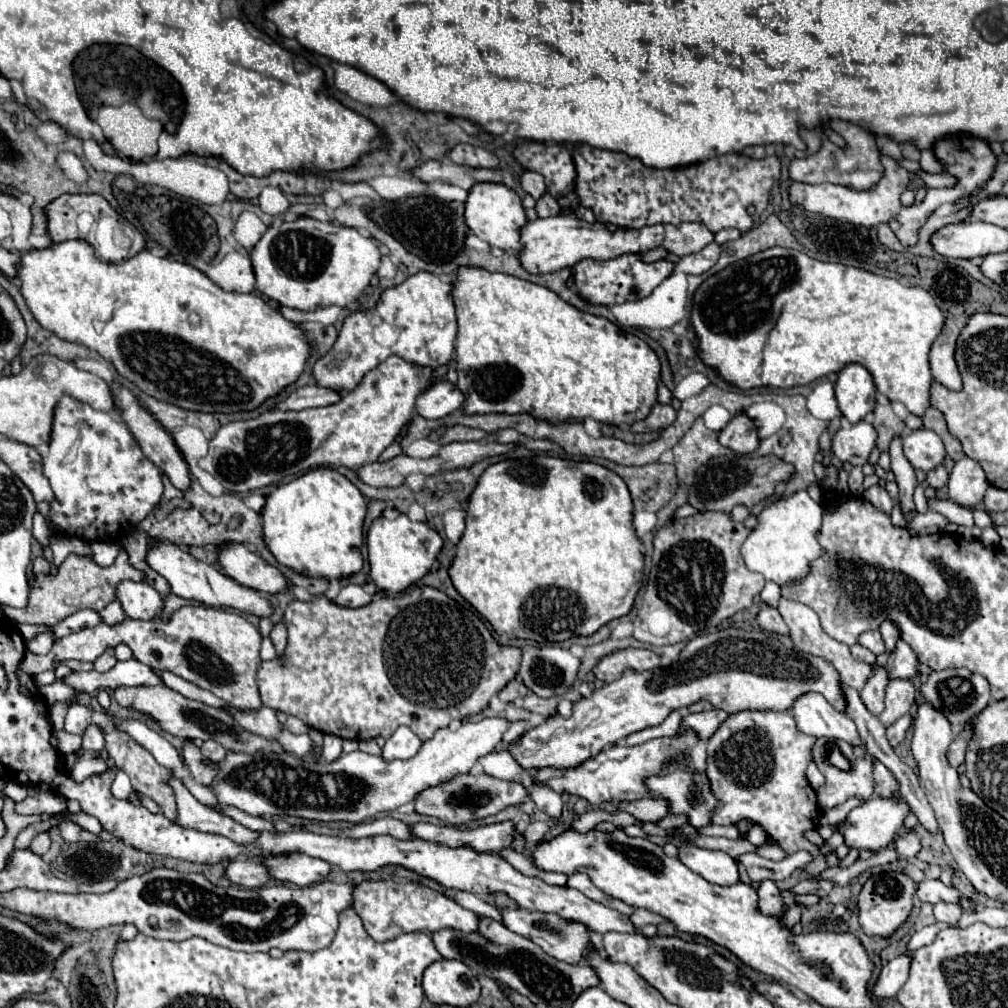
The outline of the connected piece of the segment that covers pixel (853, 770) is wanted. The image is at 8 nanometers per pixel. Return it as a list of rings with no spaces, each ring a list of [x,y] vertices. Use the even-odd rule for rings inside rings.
[[[818,739],[816,745],[814,745],[814,751],[812,751],[812,753],[814,753],[814,761],[816,761],[820,773],[826,777],[826,783],[816,791],[816,793],[818,793],[818,805],[820,805],[822,811],[836,807],[836,805],[848,801],[850,797],[856,797],[856,799],[860,799],[860,801],[868,801],[868,799],[874,795],[874,787],[876,787],[874,777],[872,777],[872,767],[874,767],[874,765],[872,765],[872,761],[856,759],[854,753],[852,753],[850,743],[846,743],[846,741]],[[834,745],[838,745],[840,751],[842,751],[842,755],[850,761],[850,771],[840,771],[840,769],[836,769],[836,767],[828,761],[828,751],[830,751],[830,747],[834,747]]]

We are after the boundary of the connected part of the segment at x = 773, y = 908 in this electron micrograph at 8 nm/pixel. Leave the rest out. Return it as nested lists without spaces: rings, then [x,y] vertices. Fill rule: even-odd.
[[[762,881],[758,889],[758,907],[766,915],[782,915],[784,913],[784,903],[780,897],[780,889],[776,887],[774,881]]]

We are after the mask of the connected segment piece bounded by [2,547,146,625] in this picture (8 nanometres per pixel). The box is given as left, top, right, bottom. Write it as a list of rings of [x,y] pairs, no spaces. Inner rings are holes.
[[[122,547],[116,561],[110,567],[102,567],[98,563],[92,561],[92,557],[84,557],[84,555],[70,555],[60,567],[58,567],[58,575],[52,577],[48,575],[48,569],[52,565],[46,559],[36,559],[34,563],[34,581],[30,583],[30,603],[26,607],[26,611],[14,611],[10,607],[2,607],[4,615],[14,619],[16,623],[30,623],[30,625],[56,625],[62,619],[66,619],[68,615],[80,611],[80,609],[104,609],[108,603],[112,603],[116,599],[116,587],[120,581],[124,579],[132,579],[132,581],[144,581],[146,575],[144,571],[136,569],[134,565],[130,565],[128,561],[128,553]]]

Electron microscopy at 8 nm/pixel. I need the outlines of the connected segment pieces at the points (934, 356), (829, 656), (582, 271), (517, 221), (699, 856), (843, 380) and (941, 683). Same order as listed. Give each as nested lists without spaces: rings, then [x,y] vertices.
[[[948,315],[946,327],[942,329],[942,335],[938,335],[938,339],[934,341],[932,351],[930,351],[932,375],[938,383],[948,387],[950,391],[962,391],[962,377],[960,377],[958,365],[954,359],[958,335],[960,335],[960,331],[958,331],[954,319]]]
[[[780,599],[778,611],[780,611],[782,619],[786,621],[786,625],[788,625],[788,629],[790,629],[792,643],[794,643],[800,651],[806,651],[806,653],[810,653],[810,655],[816,655],[816,657],[826,659],[826,661],[832,663],[834,669],[840,673],[840,681],[842,681],[844,685],[850,685],[850,687],[862,691],[862,687],[866,685],[866,681],[872,677],[872,671],[874,671],[874,669],[872,669],[868,663],[862,663],[862,661],[854,659],[852,653],[850,653],[850,647],[848,647],[848,645],[844,645],[844,643],[832,639],[830,635],[826,635],[824,629],[820,627],[820,619],[818,619],[818,615],[816,615],[810,607],[802,605],[802,603],[796,603],[796,601]]]
[[[620,255],[616,259],[608,261],[594,261],[594,259],[584,259],[580,261],[572,273],[574,273],[574,283],[580,291],[580,295],[596,305],[614,305],[614,303],[624,303],[624,301],[634,301],[634,299],[644,299],[662,283],[674,269],[674,263],[668,261],[658,261],[658,263],[642,263],[638,255]]]
[[[478,183],[470,189],[466,201],[466,225],[474,235],[490,243],[490,247],[498,247],[510,253],[520,253],[524,245],[520,243],[520,231],[528,223],[528,217],[522,207],[522,199],[502,183]]]
[[[680,845],[678,855],[676,855],[688,869],[698,873],[710,883],[716,885],[730,885],[738,883],[738,865],[736,861],[722,853],[722,851],[708,851],[708,849],[698,849],[694,845]]]
[[[846,365],[838,373],[836,399],[842,415],[850,423],[862,421],[876,407],[876,385],[872,375],[862,365]]]
[[[944,669],[944,671],[932,671],[928,681],[922,683],[920,687],[920,695],[926,703],[930,703],[936,711],[940,711],[950,725],[966,725],[970,723],[990,701],[990,687],[988,681],[978,675],[972,673],[968,669]]]

